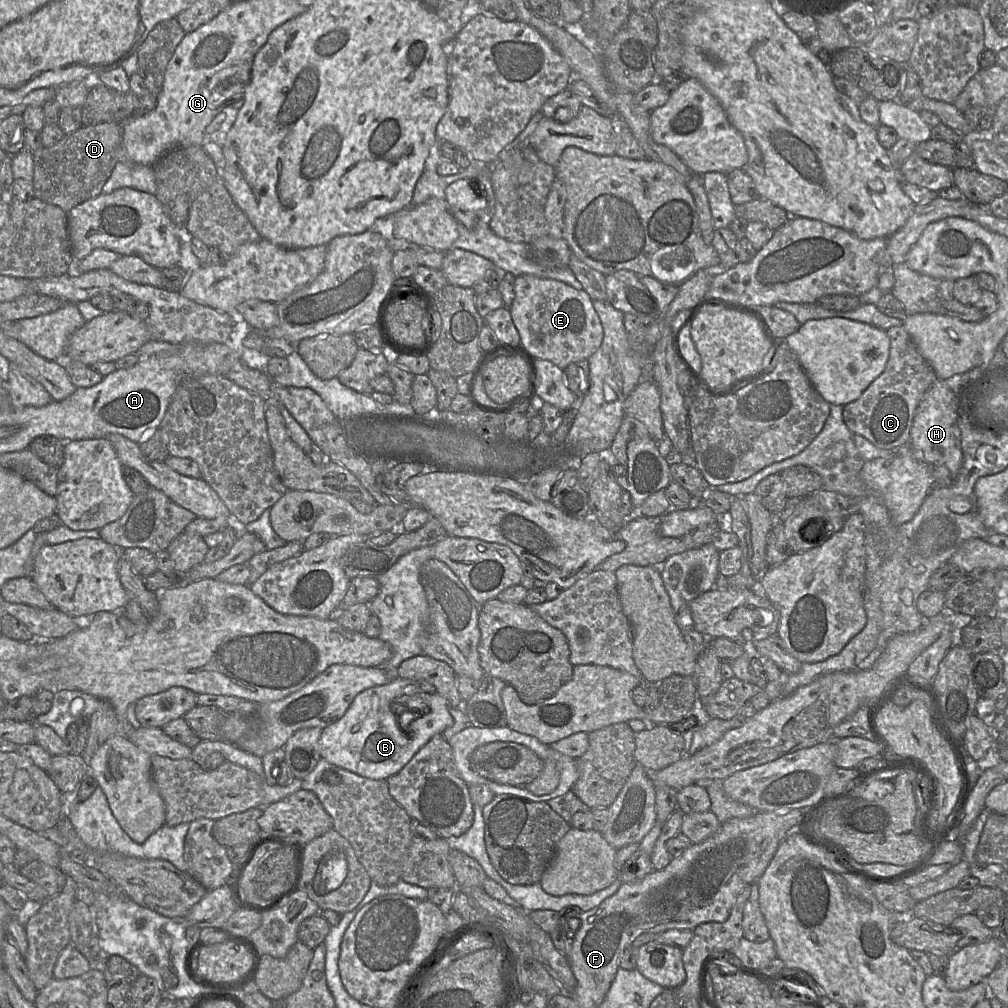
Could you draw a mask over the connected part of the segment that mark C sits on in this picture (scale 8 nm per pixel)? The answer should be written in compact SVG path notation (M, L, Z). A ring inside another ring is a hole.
M903 325L886 330L890 353L885 370L855 401L843 406L843 419L852 434L861 435L880 449L896 451L910 443L915 412L924 394L938 379Z

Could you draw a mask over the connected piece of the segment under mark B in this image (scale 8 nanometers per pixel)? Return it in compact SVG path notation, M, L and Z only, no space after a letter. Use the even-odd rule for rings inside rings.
M394 676L390 683L374 686L358 694L339 720L322 729L319 751L321 759L325 759L335 766L365 778L386 780L397 774L433 736L442 734L453 723L454 719L450 714L447 700L436 692L434 686L426 681L414 681ZM426 706L429 706L428 713L406 725L404 725L403 719L399 719L396 714L397 711L405 708L408 709L405 712L423 713Z

